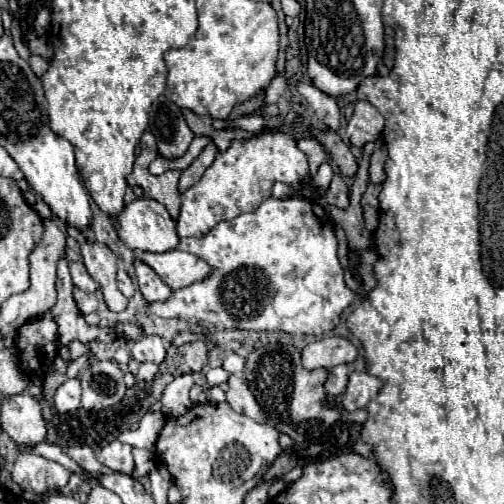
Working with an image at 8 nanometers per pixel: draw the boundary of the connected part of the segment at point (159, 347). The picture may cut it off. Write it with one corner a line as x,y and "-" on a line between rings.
143,335
137,341
129,345
129,351
135,361
151,361
151,363
161,363
165,357
165,345
159,335

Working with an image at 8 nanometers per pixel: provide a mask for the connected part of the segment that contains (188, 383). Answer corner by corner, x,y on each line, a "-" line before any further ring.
185,373
185,375
179,375
175,377
163,391
163,397
161,397
161,411
167,415
167,417
179,417
183,415
187,409
191,409
191,399
189,399
189,389
195,385
195,377
193,373

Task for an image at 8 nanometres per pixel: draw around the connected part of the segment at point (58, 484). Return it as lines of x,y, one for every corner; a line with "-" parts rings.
21,453
11,467
11,479
21,489
35,493
43,493
47,489
63,489
69,481
69,475
71,473
63,465
31,453

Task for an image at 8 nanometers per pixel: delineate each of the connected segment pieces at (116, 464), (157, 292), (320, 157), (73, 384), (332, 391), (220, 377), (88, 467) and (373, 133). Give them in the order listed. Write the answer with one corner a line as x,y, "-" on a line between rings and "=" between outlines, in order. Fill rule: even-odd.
111,441
109,445
105,445
99,453
99,461
111,471
119,471
119,473
131,473
135,467
131,445
125,445
121,441
=
135,261
135,273
137,273
137,283
139,283
139,291
143,293
143,297
149,301
149,303
155,303
155,301
167,301
173,297
173,291
157,277
157,273
141,263
141,261
=
299,139
299,141
297,141
297,147
299,147
299,149
307,155
307,159
309,159
309,179
305,179
305,181
301,183
301,185
307,185
307,183
311,183
311,179
315,177
319,165
327,159
327,153
323,151
321,143
315,141
315,139
=
67,379
57,391
55,391
55,409
59,413
69,413
79,409
81,403
81,383
79,379
=
337,365
329,371
329,377
325,381
325,391
329,395
341,395
343,389
347,387
347,377
349,377
349,367
347,365
=
217,367
217,369
209,369
205,377
207,377
207,385
209,387
215,387
215,385
221,385
223,381
227,381
229,373
223,367
=
77,445
77,447
71,447
65,451
83,471
89,471
89,473
99,473
101,471
101,463
97,461
95,453
91,449
87,449
87,445
=
357,101
353,117
347,123
347,137
351,145
361,149
367,141
375,141
381,135
383,125
383,115
369,101

